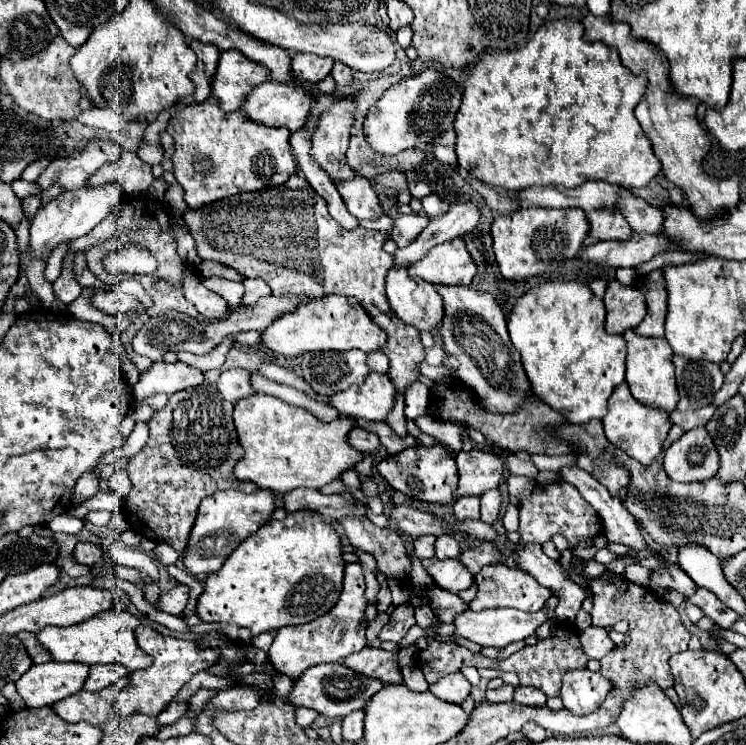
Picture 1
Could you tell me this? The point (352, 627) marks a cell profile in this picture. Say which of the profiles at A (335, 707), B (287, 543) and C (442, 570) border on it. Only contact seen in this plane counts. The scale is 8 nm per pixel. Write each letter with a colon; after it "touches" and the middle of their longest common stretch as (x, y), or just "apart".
A: touches (314, 665)
B: touches (326, 612)
C: apart

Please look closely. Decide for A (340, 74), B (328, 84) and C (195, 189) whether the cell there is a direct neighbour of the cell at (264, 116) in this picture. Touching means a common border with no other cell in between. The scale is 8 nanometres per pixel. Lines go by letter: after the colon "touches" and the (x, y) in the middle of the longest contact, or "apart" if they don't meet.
A: apart
B: touches (310, 96)
C: touches (262, 124)

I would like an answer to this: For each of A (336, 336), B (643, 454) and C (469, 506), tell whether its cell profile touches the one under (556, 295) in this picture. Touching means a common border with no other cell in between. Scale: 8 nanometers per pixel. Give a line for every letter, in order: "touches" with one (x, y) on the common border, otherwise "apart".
A: apart
B: touches (609, 397)
C: apart

